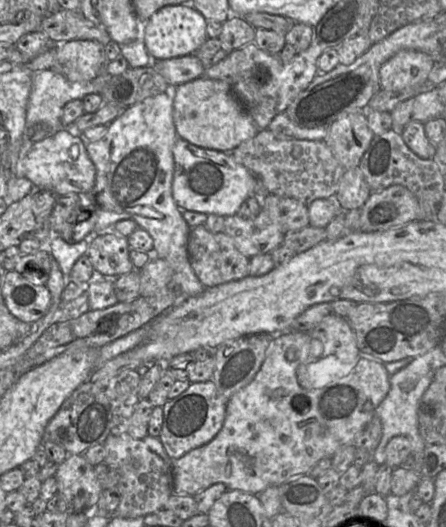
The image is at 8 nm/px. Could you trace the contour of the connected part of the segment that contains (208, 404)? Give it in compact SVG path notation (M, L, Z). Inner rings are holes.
M211 381L195 382L179 396L169 399L163 406L163 422L159 434L165 453L178 459L187 452L211 441L223 425L226 405Z

